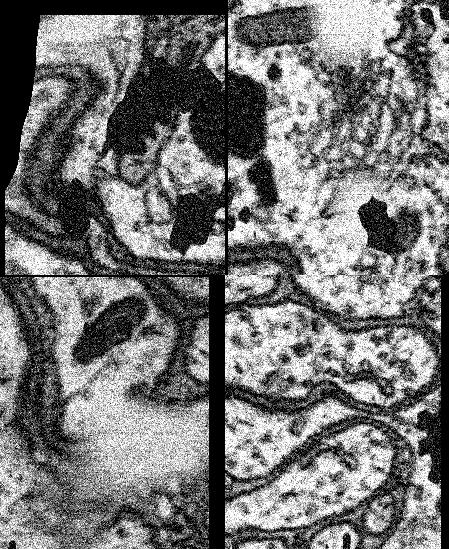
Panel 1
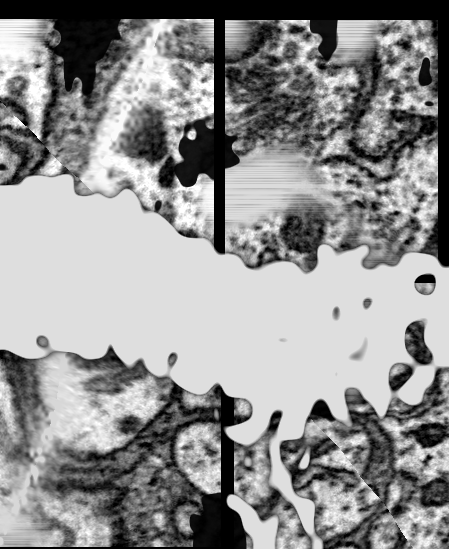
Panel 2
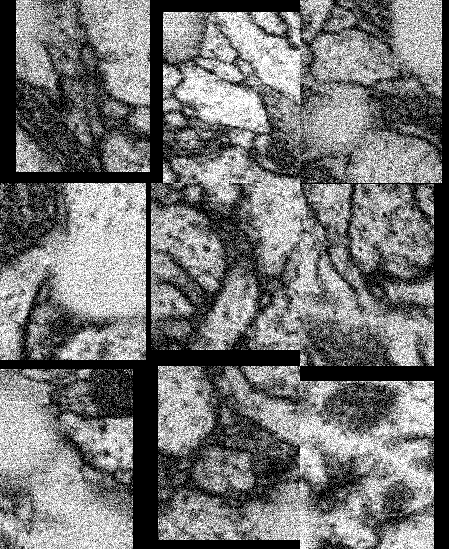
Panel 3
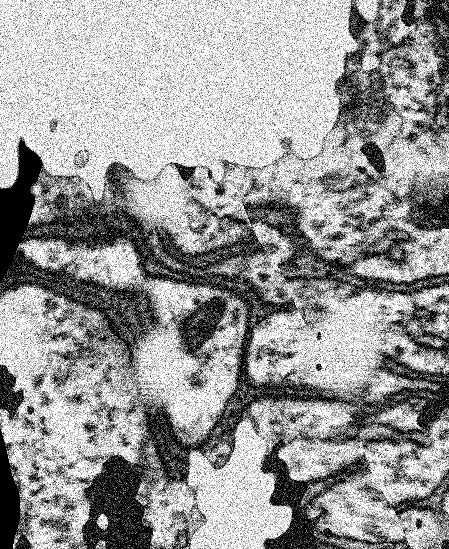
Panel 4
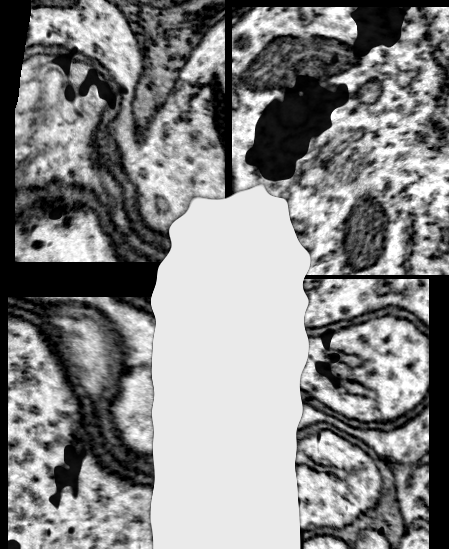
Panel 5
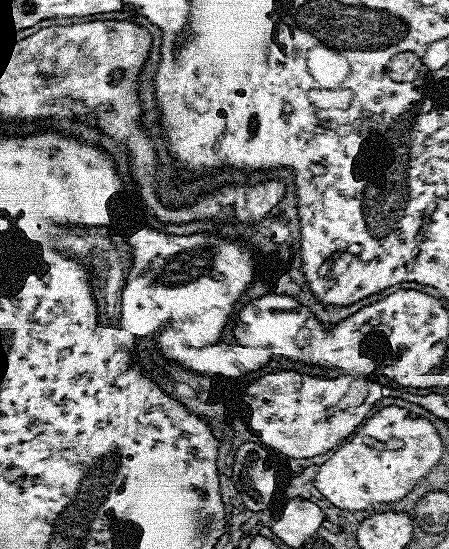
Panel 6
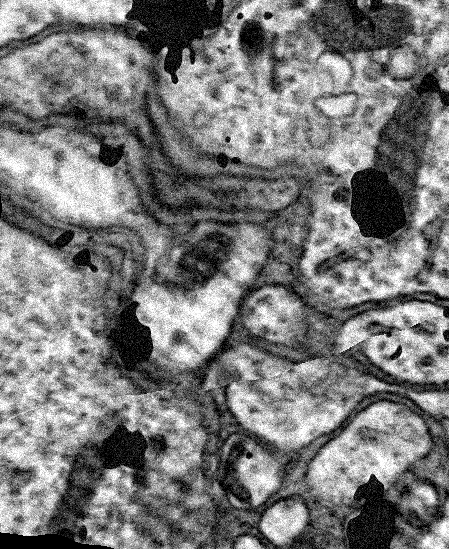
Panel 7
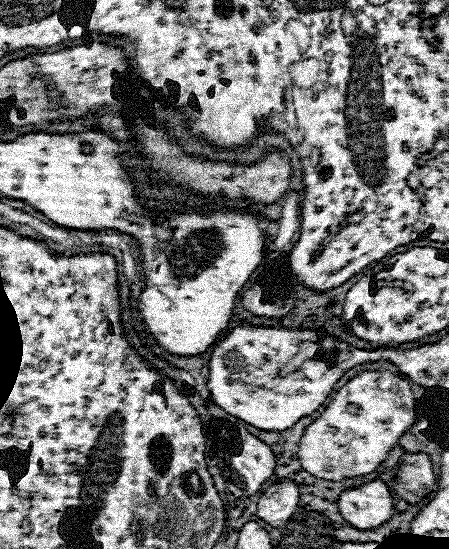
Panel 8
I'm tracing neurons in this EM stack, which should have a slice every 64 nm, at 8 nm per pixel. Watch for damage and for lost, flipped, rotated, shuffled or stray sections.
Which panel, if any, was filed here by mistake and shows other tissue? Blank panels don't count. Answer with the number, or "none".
3

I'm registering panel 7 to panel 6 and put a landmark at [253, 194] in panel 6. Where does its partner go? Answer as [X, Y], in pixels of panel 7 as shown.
[255, 200]

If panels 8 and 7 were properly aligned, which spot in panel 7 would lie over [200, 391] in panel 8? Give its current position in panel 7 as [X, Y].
[215, 394]

